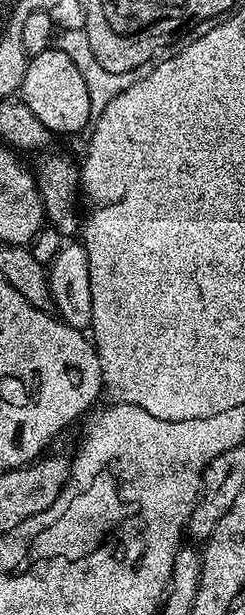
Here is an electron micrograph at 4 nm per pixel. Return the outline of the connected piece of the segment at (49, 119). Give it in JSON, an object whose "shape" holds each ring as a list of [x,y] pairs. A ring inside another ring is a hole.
{"shape":[[[56,47],[28,58],[19,97],[27,103],[27,107],[31,107],[31,115],[35,115],[35,119],[39,119],[39,123],[43,123],[43,127],[50,129],[55,135],[77,133],[85,124],[85,128],[90,124],[93,108],[87,95],[87,83],[83,83],[83,75],[79,75],[79,67],[75,67],[75,63],[71,63],[71,58],[63,55],[63,51]]]}

